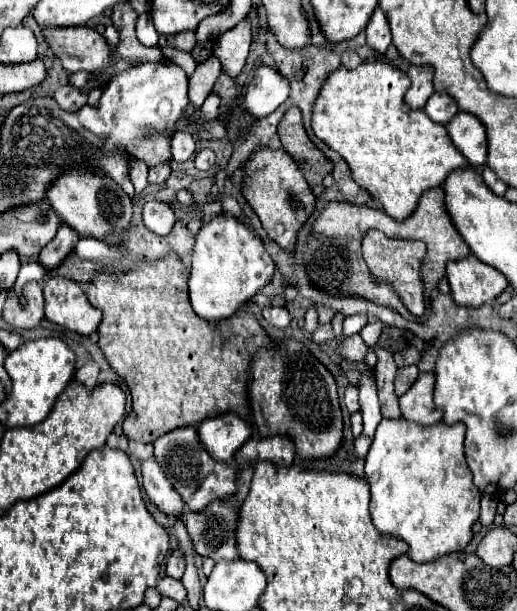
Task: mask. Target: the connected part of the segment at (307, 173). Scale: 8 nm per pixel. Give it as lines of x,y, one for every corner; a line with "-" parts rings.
289,108
285,112
285,116
279,122
279,136
281,136
283,148
297,160
297,164
310,186
319,186
323,182
323,178
331,174
333,164
307,138
299,108

